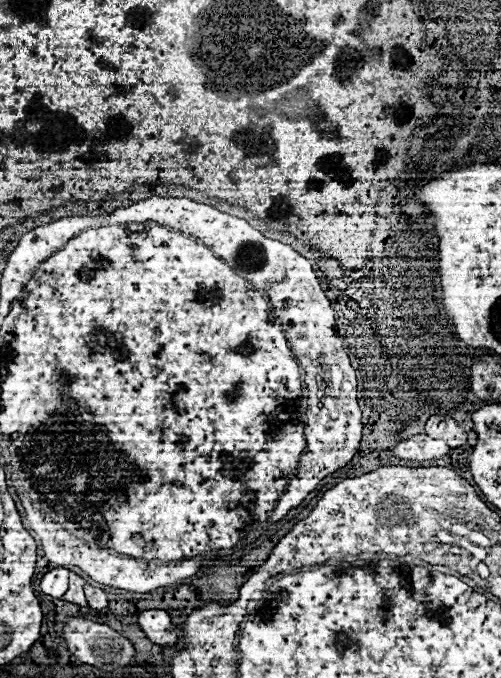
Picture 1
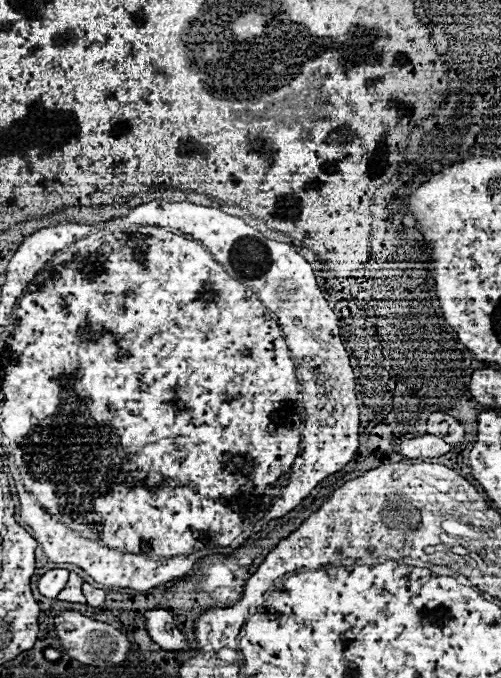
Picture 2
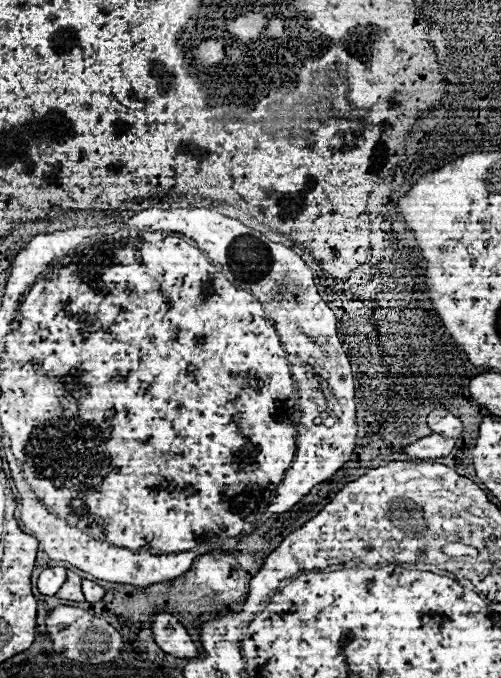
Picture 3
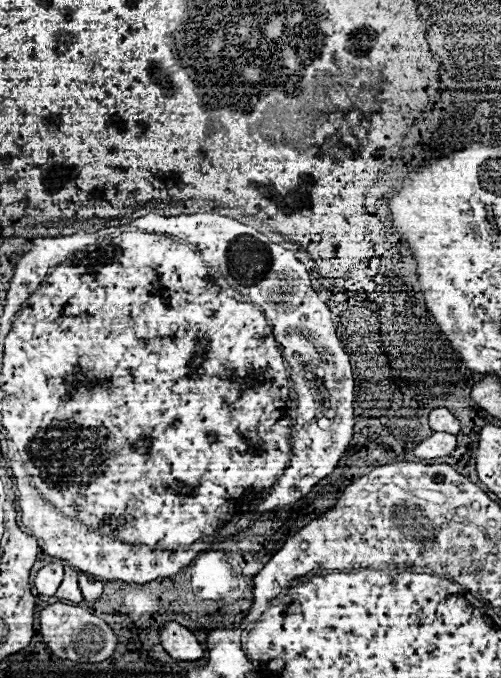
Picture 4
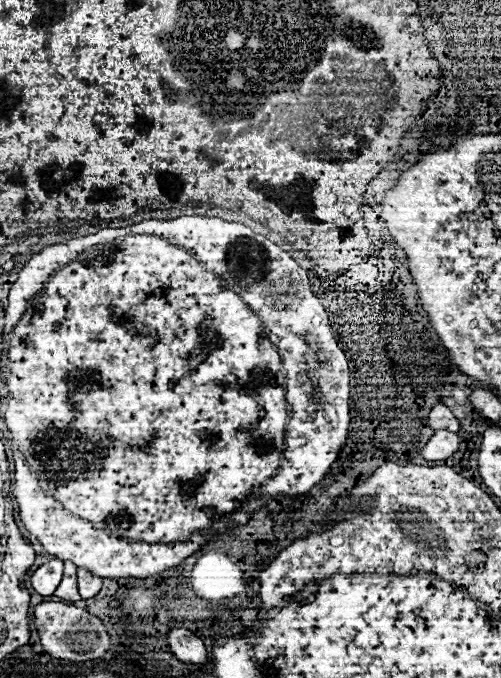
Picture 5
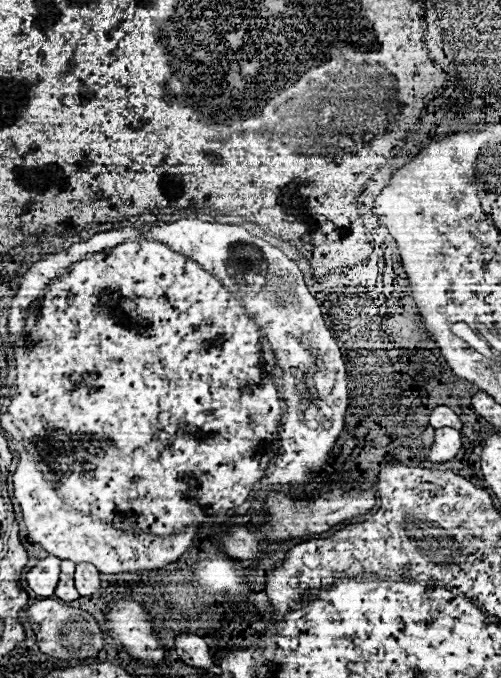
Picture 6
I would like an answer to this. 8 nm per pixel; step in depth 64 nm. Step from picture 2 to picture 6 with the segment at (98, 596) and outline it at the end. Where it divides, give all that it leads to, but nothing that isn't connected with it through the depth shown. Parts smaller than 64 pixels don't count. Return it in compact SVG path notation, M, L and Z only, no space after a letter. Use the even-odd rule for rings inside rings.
M78 564L74 580L80 596L94 596L100 588L100 572L96 572L92 564Z

